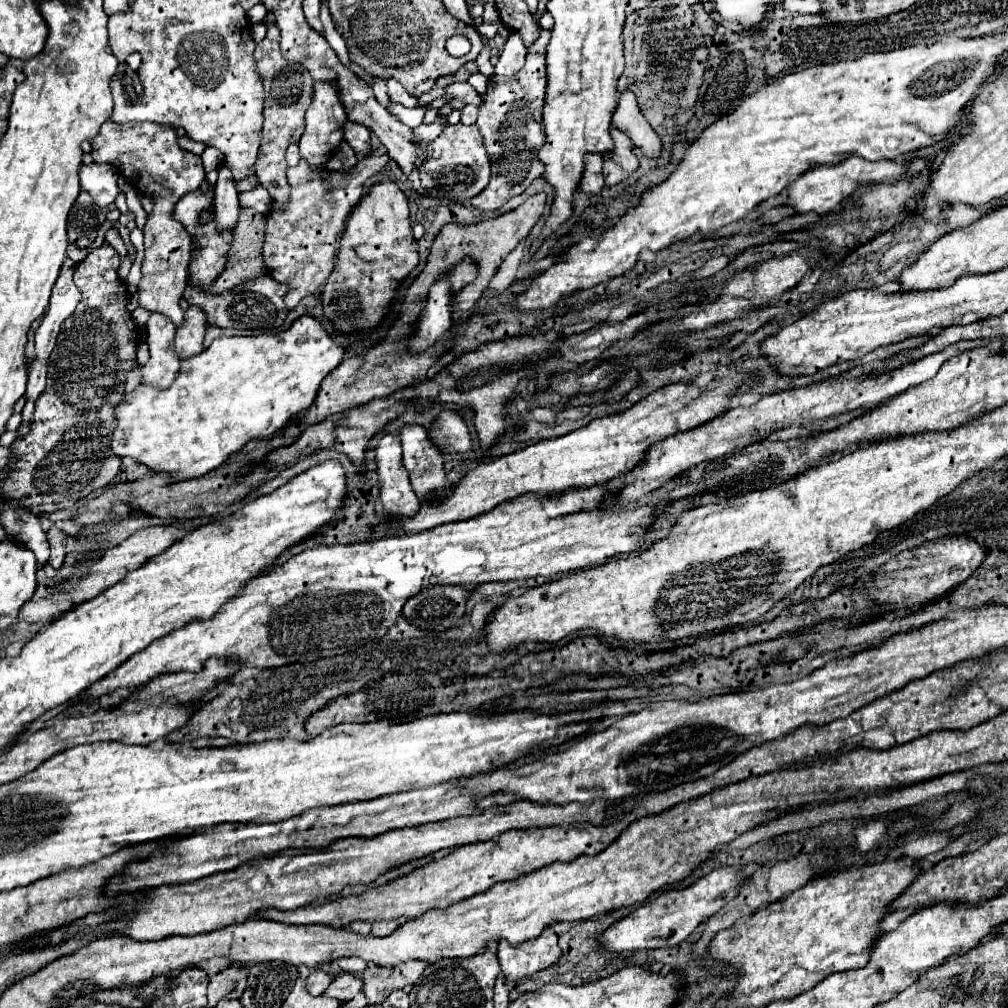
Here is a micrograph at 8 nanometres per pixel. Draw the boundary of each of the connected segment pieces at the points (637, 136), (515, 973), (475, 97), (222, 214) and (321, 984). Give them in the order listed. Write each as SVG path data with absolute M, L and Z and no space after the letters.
M631 91L621 93L621 99L613 115L613 127L623 131L635 143L635 147L643 151L645 157L651 157L651 159L661 157L661 149L663 149L661 137L641 115L637 99Z
M545 927L539 937L519 945L509 945L505 939L499 941L497 957L503 975L511 981L519 981L555 965L561 959L557 939L557 933L551 927Z
M455 83L455 85L447 87L445 97L447 97L447 95L451 95L451 93L453 93L459 101L463 101L465 105L467 105L467 103L473 103L473 105L479 105L479 103L481 103L479 93L477 93L469 83Z
M227 165L219 167L219 179L215 183L215 223L219 229L229 229L237 223L239 215L239 191Z
M311 971L311 975L307 977L307 991L311 995L323 995L327 991L327 987L331 985L333 975L325 973L325 971Z

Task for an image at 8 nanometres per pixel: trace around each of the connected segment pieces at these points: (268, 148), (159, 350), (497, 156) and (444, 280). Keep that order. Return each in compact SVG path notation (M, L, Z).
M269 25L267 35L261 43L257 43L255 49L255 59L257 59L257 69L263 79L265 87L265 123L263 123L263 141L259 149L259 159L255 163L255 173L259 183L269 191L273 199L273 207L281 211L285 203L289 203L289 181L287 181L287 161L285 161L285 151L291 143L297 143L301 135L305 133L305 111L311 105L313 99L313 79L309 71L301 63L293 63L281 55L279 47L279 27Z
M151 313L147 321L147 343L151 357L143 365L143 383L155 387L169 387L179 371L179 355L175 351L175 331L173 321L161 313Z
M541 31L537 45L527 53L525 67L513 77L489 77L487 99L479 107L477 127L485 137L485 147L491 157L491 181L477 197L473 197L473 207L477 209L501 209L511 197L521 195L533 179L543 175L543 163L537 159L537 151L545 143L545 125L543 125L543 97L547 87L547 67L545 53L549 45L549 31Z
M465 259L461 265L457 265L453 271L445 273L437 283L431 285L429 289L429 299L427 305L421 313L421 319L417 323L417 331L409 339L411 351L421 353L421 351L431 351L441 335L445 335L451 329L451 311L449 303L453 295L469 283L477 275L477 265Z

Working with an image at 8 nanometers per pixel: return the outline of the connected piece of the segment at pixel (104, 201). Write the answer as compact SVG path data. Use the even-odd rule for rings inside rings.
M97 163L83 165L79 171L79 179L81 179L81 187L103 209L111 205L119 195L119 187L117 187L119 175L109 165L97 165Z

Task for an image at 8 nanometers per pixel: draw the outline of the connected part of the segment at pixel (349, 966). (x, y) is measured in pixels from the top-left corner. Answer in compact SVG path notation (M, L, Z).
M341 957L337 963L347 973L363 973L365 967L367 967L367 963L363 959L359 959L359 957Z

